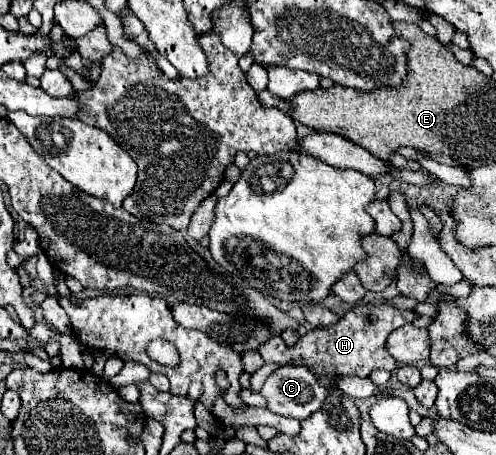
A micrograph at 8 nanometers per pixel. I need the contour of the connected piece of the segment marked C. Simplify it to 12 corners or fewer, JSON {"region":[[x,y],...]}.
{"region":[[281,366],[263,384],[269,410],[305,420],[327,398],[305,366]]}

